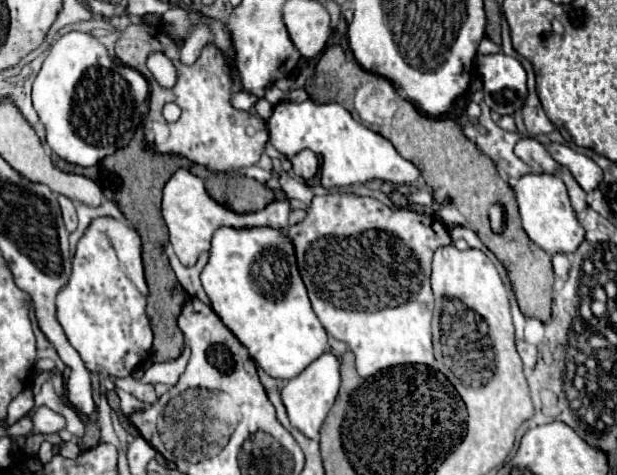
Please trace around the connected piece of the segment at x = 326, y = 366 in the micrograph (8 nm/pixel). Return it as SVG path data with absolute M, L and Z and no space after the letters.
M325 351L321 357L317 357L313 363L309 363L303 369L303 373L299 373L291 381L287 381L287 385L281 391L281 399L287 407L287 415L289 415L291 425L295 425L299 431L303 431L311 439L315 439L319 435L319 429L321 429L329 409L335 403L339 383L341 383L339 367L341 367L339 357L333 355L331 351Z

